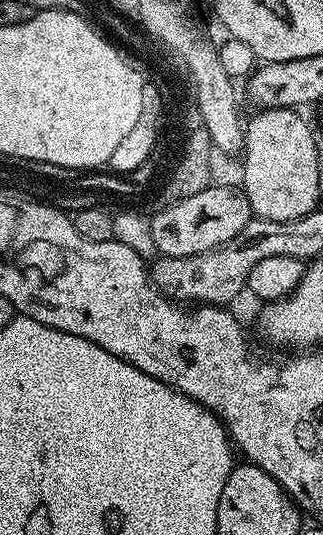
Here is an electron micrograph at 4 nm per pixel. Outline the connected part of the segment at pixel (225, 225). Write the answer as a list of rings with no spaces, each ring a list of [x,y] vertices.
[[[212,183],[205,191],[189,195],[176,205],[163,205],[156,217],[150,218],[153,243],[156,250],[165,257],[201,255],[205,251],[219,249],[229,243],[253,219],[251,204],[242,188]]]

